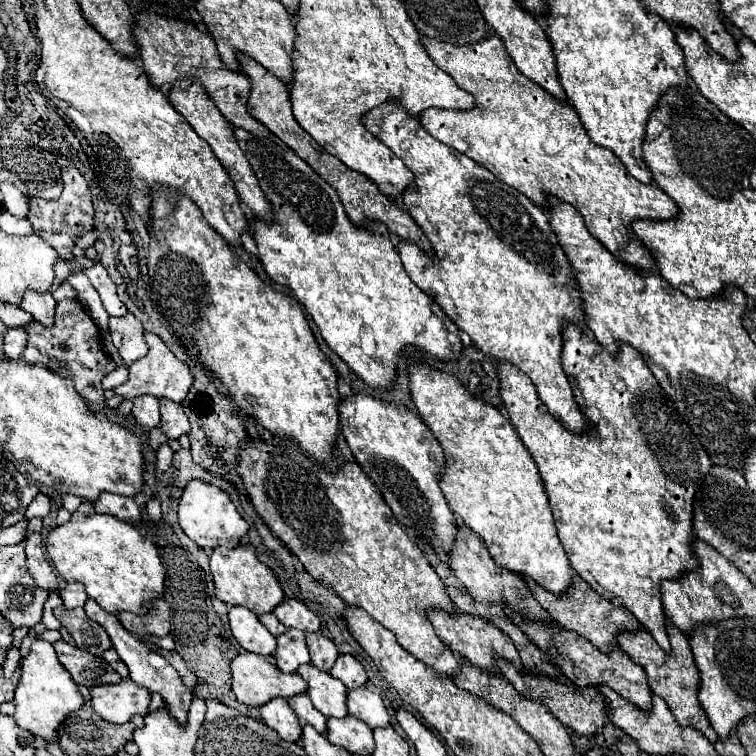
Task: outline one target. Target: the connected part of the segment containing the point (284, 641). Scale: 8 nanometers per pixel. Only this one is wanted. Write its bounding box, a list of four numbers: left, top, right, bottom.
[275,628,309,672]

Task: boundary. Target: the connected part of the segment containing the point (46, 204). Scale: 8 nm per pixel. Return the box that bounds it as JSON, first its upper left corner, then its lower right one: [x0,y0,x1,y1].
[27,150,93,262]

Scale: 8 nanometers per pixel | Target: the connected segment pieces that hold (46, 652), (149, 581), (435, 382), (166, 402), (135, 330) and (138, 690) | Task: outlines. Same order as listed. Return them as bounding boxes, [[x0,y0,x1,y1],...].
[[15,638,83,742],[47,502,165,614],[409,364,573,596],[161,398,189,438],[109,312,147,366],[91,680,151,724]]

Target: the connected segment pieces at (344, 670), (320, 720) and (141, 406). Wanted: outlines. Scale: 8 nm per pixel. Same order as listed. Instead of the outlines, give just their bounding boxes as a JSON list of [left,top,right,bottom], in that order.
[[331,654,367,690],[289,692,327,732],[131,396,159,428]]

